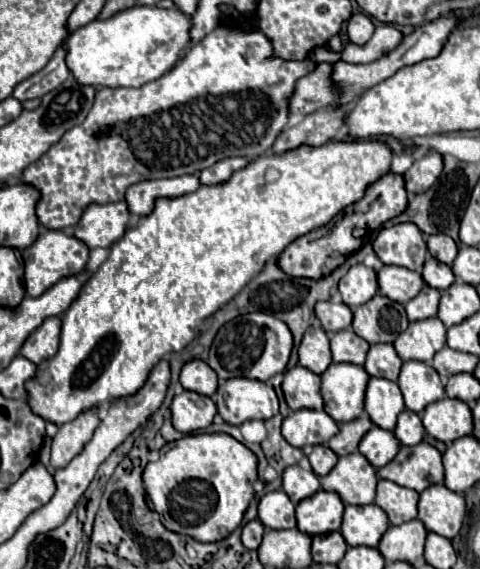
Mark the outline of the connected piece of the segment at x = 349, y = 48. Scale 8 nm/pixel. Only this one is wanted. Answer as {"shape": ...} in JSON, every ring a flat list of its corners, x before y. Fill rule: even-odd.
{"shape":[[381,25,375,29,375,37,369,39,365,45,353,45,347,43,343,49,343,61,347,63,371,63,383,55,387,55,387,51,395,49,395,43,399,43,399,39,403,37,401,31,397,31,391,25]]}

